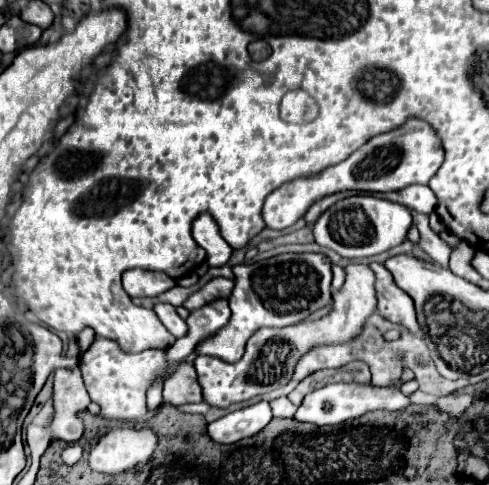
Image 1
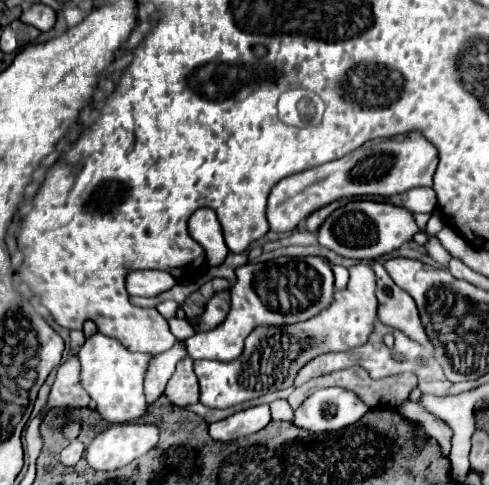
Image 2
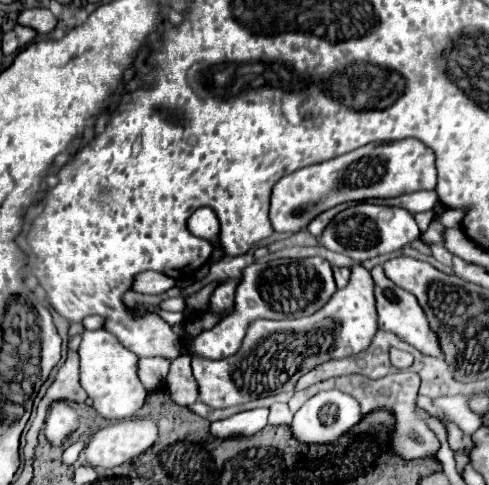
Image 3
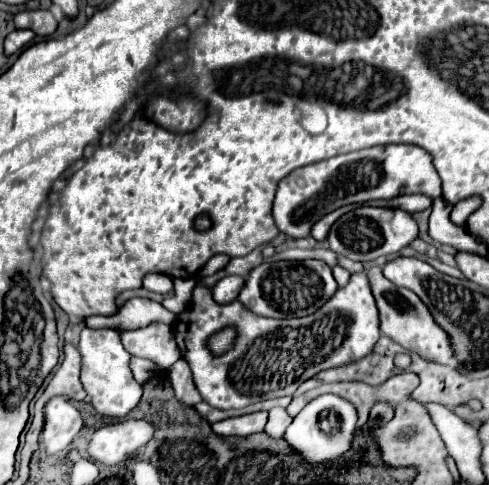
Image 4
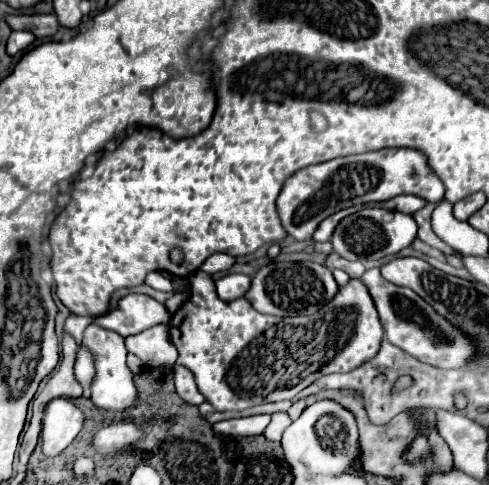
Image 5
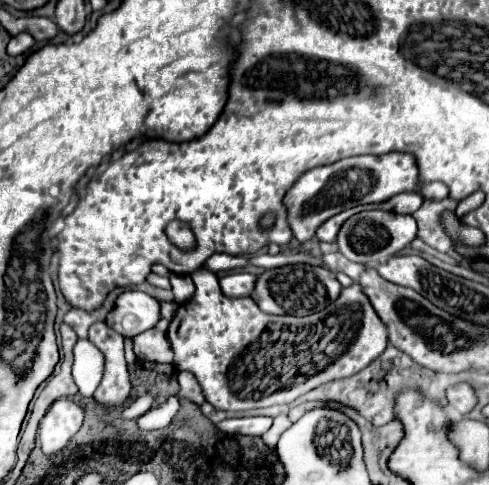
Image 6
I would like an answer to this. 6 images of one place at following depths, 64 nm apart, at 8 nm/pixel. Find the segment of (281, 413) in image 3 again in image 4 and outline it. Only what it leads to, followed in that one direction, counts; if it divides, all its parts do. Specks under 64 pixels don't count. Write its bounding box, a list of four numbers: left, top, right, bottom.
[266,408,292,438]

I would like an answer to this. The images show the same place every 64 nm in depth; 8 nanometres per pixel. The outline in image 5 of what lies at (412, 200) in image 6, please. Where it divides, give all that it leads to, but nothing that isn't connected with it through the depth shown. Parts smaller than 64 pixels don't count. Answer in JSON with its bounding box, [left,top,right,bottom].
[384,194,426,214]

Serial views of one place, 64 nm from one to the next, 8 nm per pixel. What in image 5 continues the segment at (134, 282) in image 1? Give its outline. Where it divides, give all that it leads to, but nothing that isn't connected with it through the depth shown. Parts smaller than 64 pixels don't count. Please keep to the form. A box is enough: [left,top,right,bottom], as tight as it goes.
[146,272,174,292]

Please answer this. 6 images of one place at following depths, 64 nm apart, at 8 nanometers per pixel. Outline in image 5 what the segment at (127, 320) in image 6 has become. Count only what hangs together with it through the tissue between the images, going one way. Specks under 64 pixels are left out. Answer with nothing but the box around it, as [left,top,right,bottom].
[94,294,170,338]

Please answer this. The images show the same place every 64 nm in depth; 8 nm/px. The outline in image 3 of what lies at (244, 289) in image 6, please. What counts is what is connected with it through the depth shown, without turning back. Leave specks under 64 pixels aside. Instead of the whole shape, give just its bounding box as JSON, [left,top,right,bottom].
[210,280,238,314]

